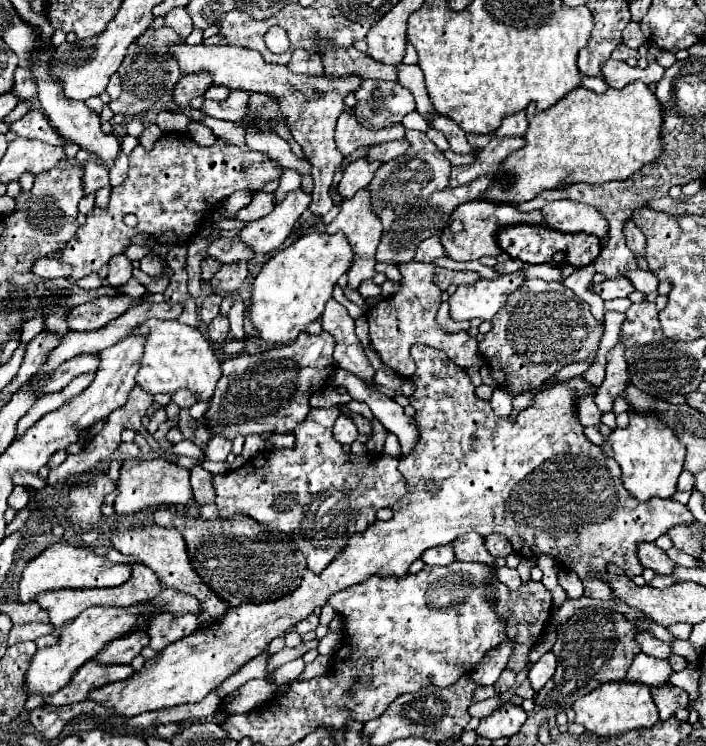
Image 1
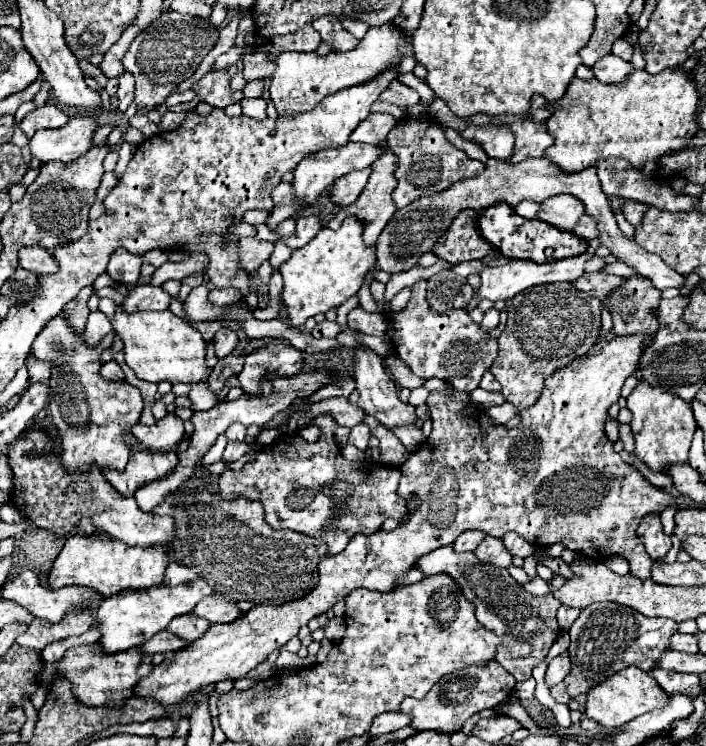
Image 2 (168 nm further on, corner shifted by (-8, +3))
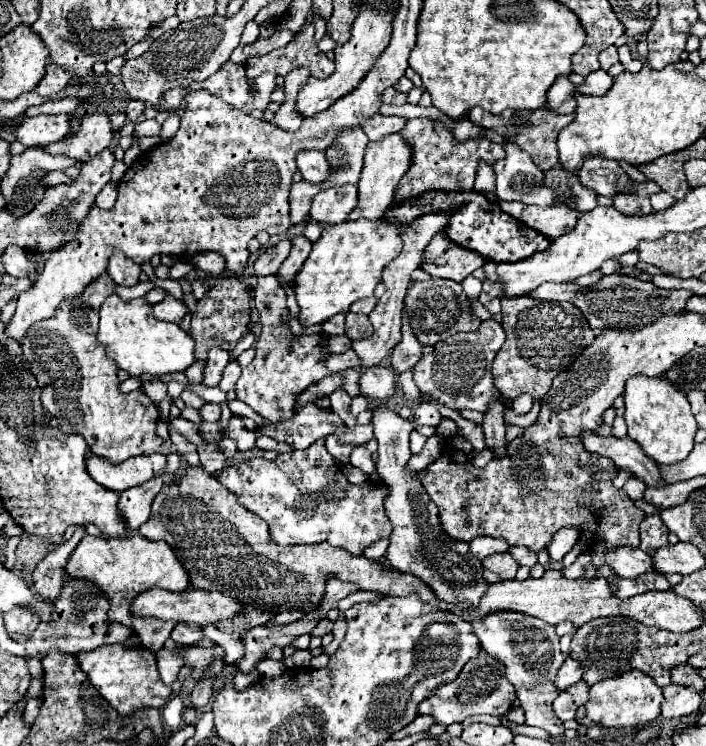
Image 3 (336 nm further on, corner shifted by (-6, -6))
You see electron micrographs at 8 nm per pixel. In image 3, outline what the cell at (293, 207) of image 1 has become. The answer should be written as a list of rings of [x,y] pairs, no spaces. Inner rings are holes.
[[[300,151],[300,155],[296,157],[296,163],[302,177],[314,185],[330,179],[328,175],[334,175],[334,167],[330,167],[322,151]]]

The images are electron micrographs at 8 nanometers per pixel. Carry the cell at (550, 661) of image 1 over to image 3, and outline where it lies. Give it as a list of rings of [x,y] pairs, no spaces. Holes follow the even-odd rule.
[[[566,657],[566,661],[562,663],[562,667],[558,669],[558,675],[556,675],[554,683],[562,691],[562,689],[568,689],[570,685],[578,683],[580,679],[582,679],[582,667],[574,659]]]

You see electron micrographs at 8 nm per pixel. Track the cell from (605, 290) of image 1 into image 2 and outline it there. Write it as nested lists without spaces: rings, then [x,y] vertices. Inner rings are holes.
[[[582,274],[576,282],[572,282],[578,290],[592,294],[598,300],[604,300],[606,294],[610,294],[612,290],[616,290],[616,286],[620,286],[620,282],[624,282],[624,278],[620,276],[612,276],[612,274]]]

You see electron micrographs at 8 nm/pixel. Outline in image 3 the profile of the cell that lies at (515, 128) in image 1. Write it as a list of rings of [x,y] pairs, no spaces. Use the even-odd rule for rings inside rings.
[[[560,77],[560,81],[556,81],[550,91],[548,91],[548,107],[554,113],[560,115],[568,115],[576,109],[576,101],[574,101],[574,85],[568,81],[568,77]]]

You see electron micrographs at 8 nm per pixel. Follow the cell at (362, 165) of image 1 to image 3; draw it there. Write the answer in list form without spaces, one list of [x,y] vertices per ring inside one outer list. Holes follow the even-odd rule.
[[[338,185],[314,195],[310,217],[328,225],[344,223],[348,213],[358,203],[358,187],[356,185]]]

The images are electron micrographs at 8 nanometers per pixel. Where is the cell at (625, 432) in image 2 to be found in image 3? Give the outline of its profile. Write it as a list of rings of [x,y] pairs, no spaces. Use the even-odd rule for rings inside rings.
[[[630,477],[626,483],[624,483],[624,493],[630,497],[630,499],[642,499],[644,497],[644,491],[646,491],[646,483],[640,481],[638,477]]]

